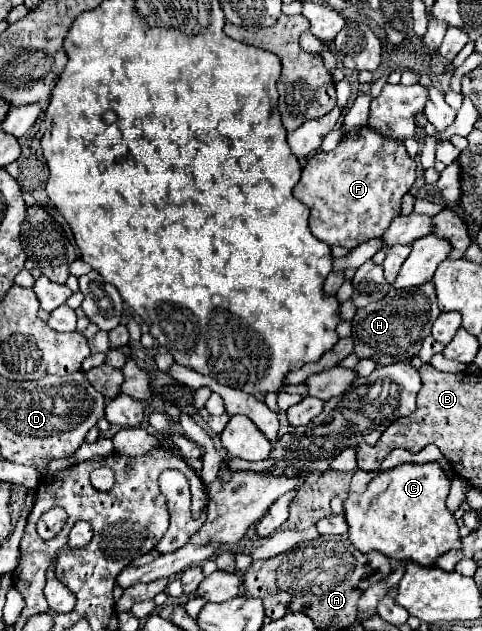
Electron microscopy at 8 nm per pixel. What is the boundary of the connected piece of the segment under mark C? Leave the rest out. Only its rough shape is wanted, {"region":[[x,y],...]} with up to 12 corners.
{"region":[[437,462],[379,472],[345,500],[347,536],[427,568],[461,548]]}

